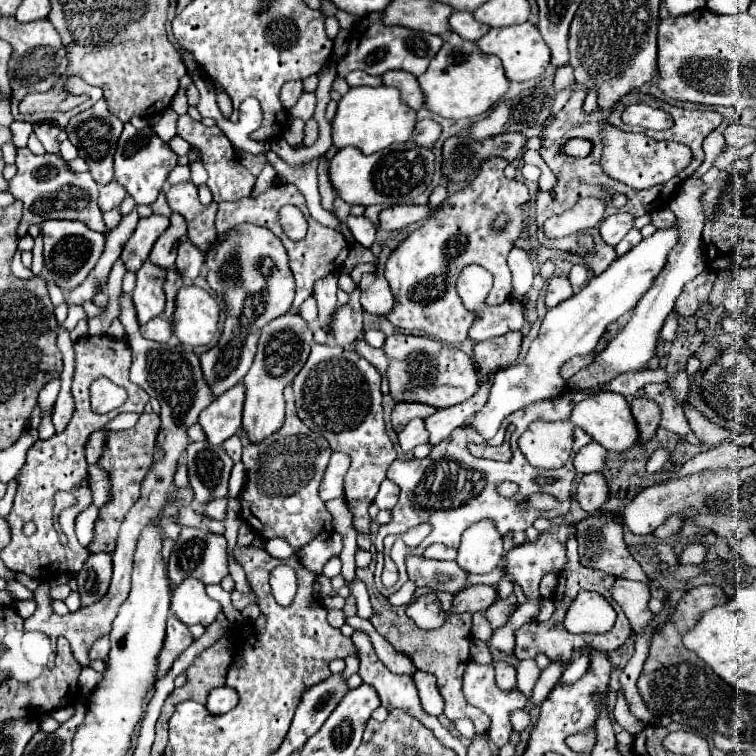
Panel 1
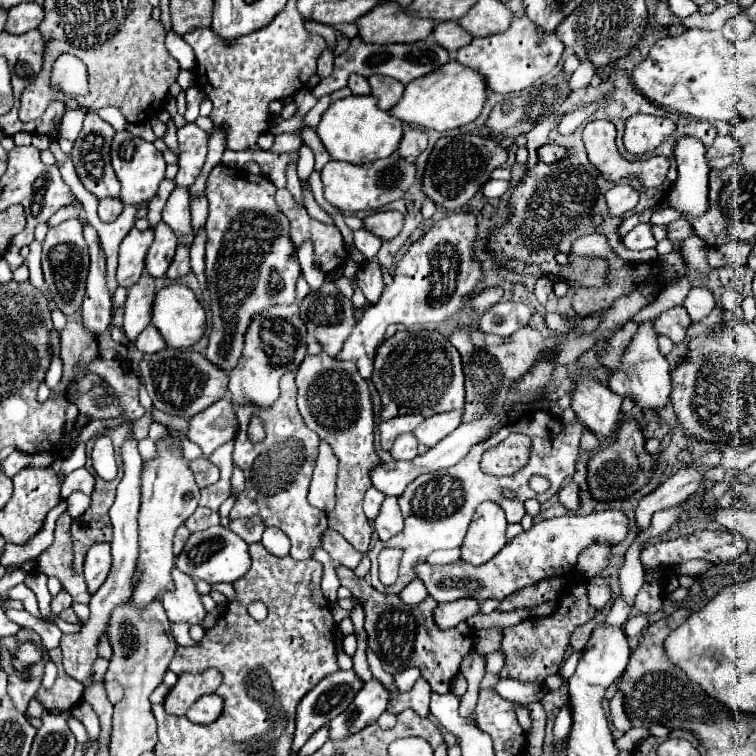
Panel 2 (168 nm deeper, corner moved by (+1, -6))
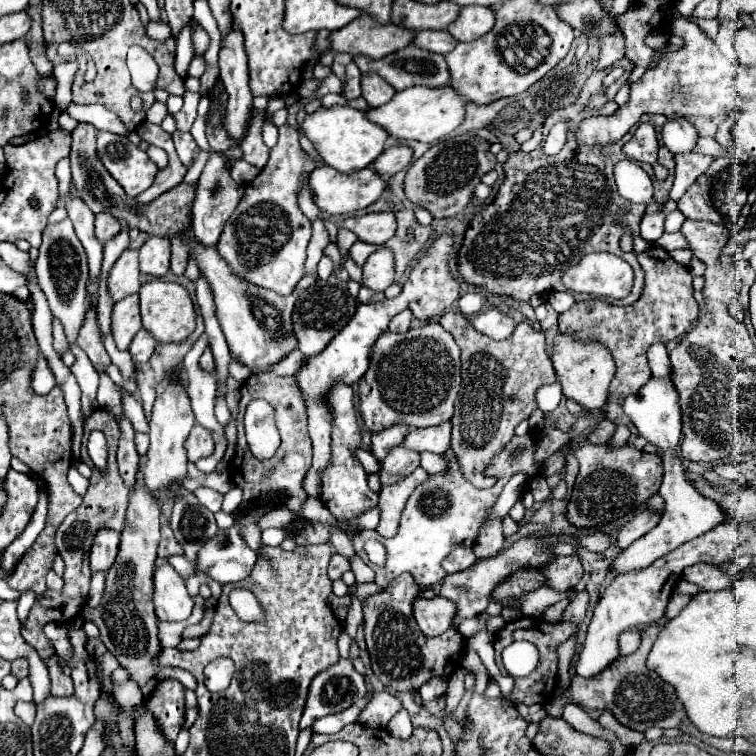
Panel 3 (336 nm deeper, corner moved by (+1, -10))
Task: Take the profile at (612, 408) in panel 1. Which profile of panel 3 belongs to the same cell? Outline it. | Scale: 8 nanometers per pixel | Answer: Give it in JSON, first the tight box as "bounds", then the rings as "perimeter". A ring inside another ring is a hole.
{"bounds":[552,332,614,410],"perimeter":[[[562,332],[556,336],[556,346],[552,352],[552,362],[556,378],[562,384],[562,394],[568,400],[574,400],[584,410],[604,410],[608,402],[608,386],[614,376],[614,362],[610,352],[598,344],[582,344]]]}

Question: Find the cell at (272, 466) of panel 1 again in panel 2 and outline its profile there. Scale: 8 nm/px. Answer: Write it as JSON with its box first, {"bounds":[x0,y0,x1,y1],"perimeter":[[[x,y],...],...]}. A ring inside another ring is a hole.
{"bounds":[230,370,326,560],"perimeter":[[[288,370],[280,380],[280,396],[272,408],[260,408],[254,404],[244,404],[236,410],[238,416],[238,436],[234,446],[234,464],[246,474],[246,490],[236,498],[230,518],[248,518],[260,514],[266,526],[288,526],[288,538],[292,542],[290,556],[294,560],[308,560],[310,550],[320,544],[326,524],[326,514],[308,504],[310,474],[314,468],[314,458],[318,456],[318,434],[314,434],[302,420],[296,408],[296,384],[294,372]],[[250,416],[260,416],[268,426],[268,438],[262,444],[252,444],[246,438],[246,426]]]}

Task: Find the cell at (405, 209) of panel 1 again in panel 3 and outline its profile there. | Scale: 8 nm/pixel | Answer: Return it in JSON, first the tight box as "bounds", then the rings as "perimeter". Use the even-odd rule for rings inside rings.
{"bounds":[344,212,396,246],"perimeter":[[[386,212],[350,216],[344,220],[344,228],[352,230],[358,236],[358,240],[376,246],[386,244],[394,236],[394,226],[396,226],[394,214],[386,214]]]}

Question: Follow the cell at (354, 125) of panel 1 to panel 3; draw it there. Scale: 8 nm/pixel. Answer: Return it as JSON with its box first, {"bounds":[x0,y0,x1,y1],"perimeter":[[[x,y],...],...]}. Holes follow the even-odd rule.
{"bounds":[302,106,390,174],"perimeter":[[[350,106],[320,108],[304,118],[302,130],[314,144],[318,154],[324,158],[324,162],[342,174],[352,174],[362,168],[368,168],[384,152],[384,146],[390,138],[386,130],[382,130],[382,126],[366,118],[366,112]]]}

